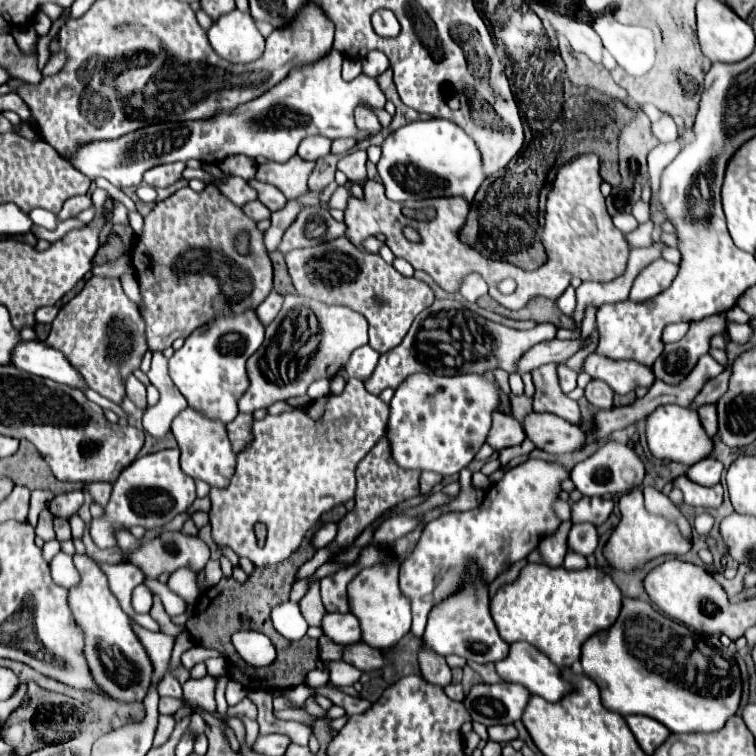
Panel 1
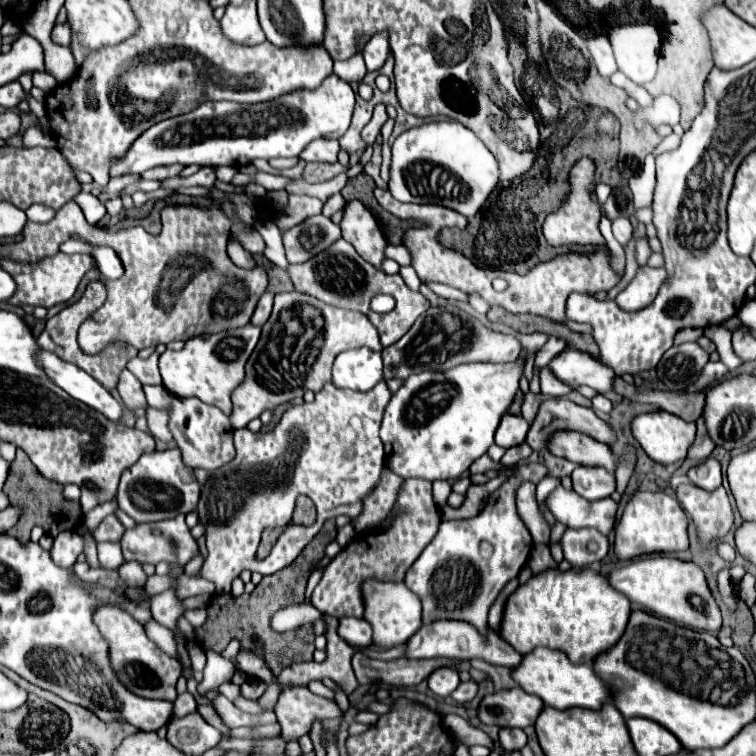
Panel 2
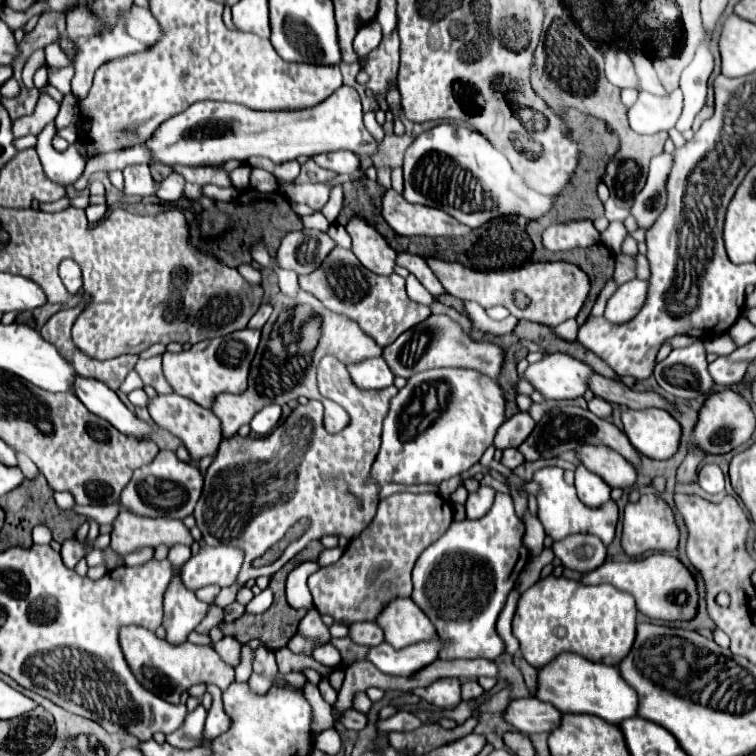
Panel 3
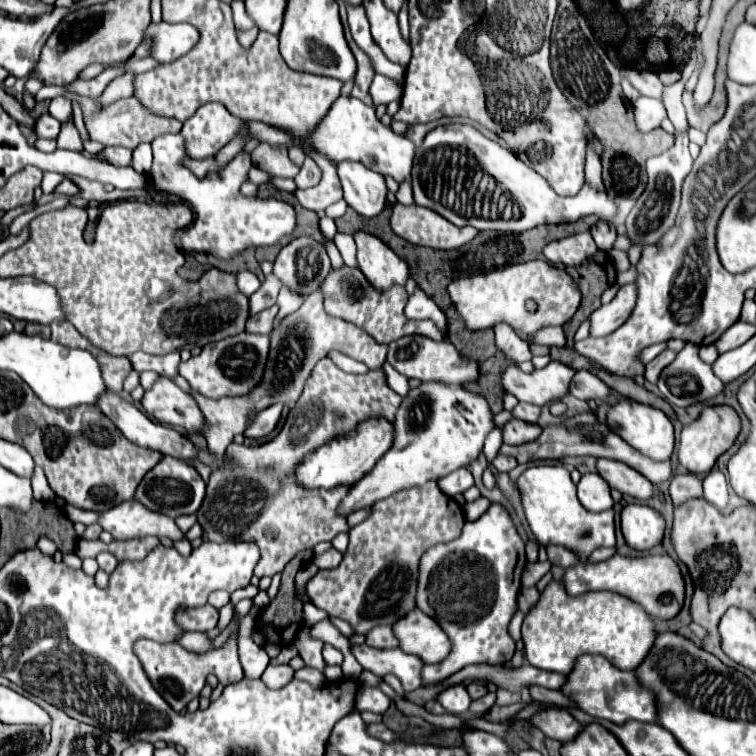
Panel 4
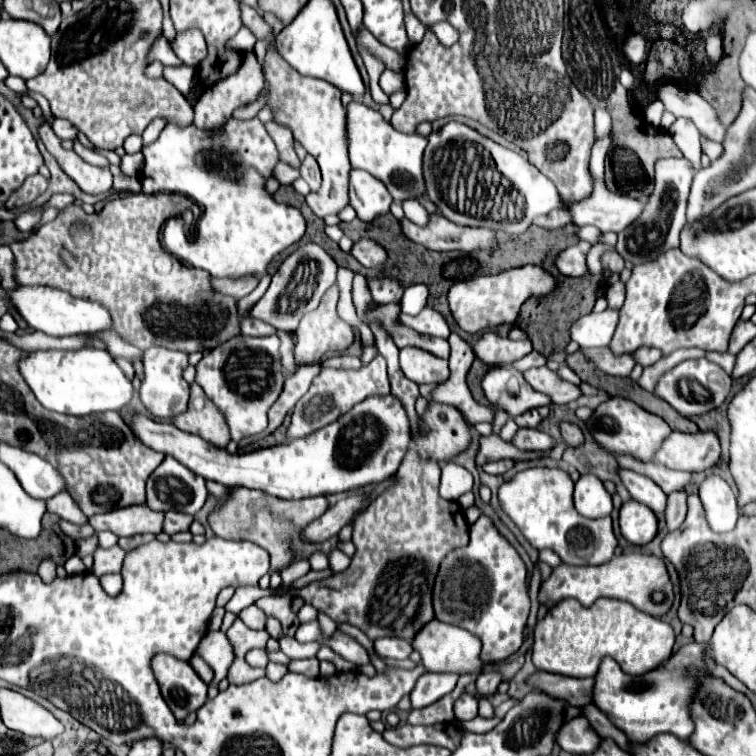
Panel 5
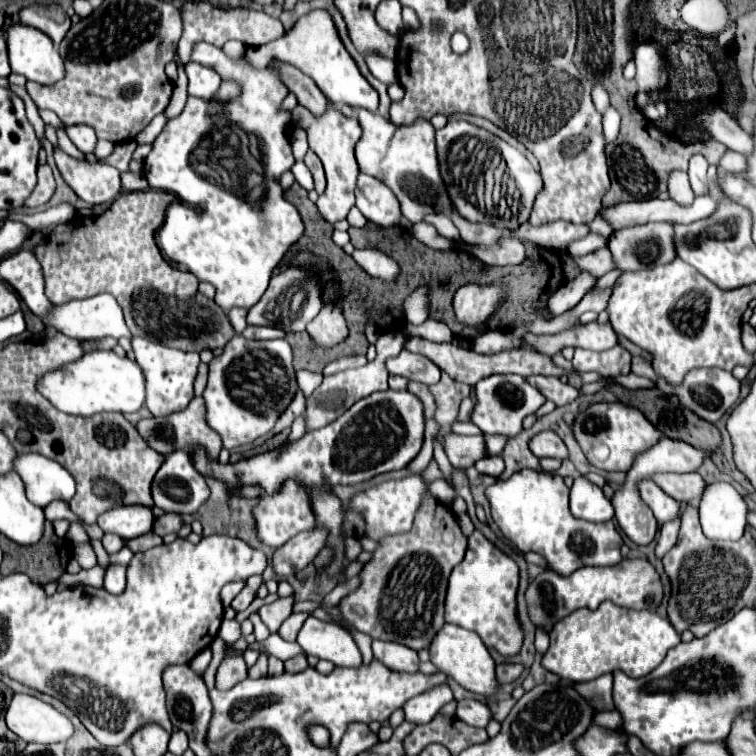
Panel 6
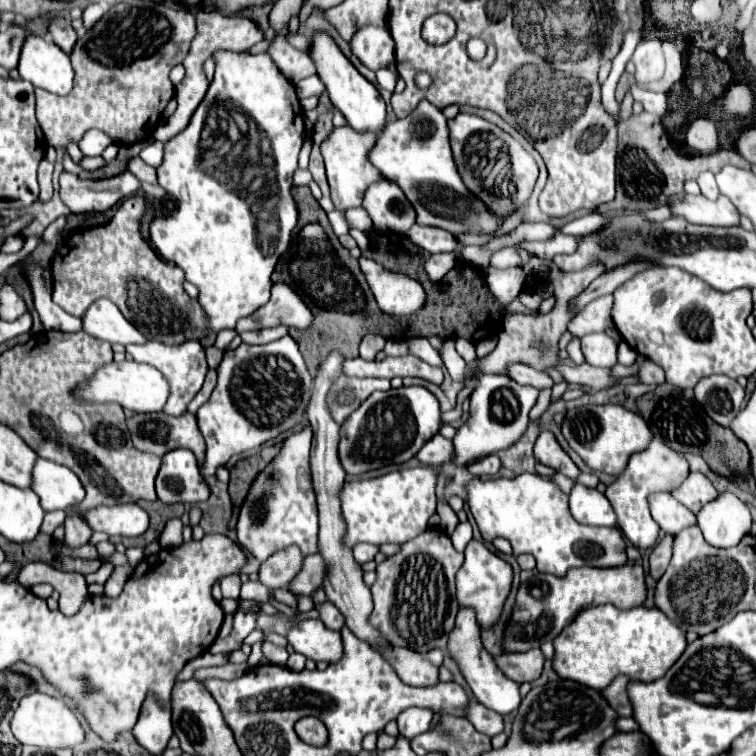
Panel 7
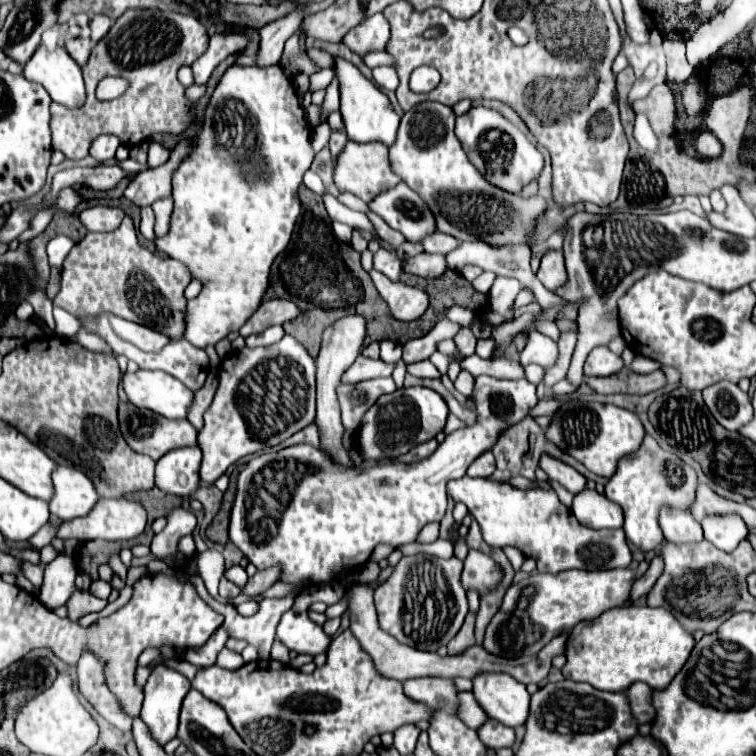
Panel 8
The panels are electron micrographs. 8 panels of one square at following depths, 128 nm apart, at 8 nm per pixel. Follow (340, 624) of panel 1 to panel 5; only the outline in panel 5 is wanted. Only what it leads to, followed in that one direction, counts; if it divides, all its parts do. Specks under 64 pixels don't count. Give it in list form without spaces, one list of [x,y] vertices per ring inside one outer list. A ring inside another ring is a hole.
[[[380,638],[374,642],[374,648],[380,656],[398,658],[398,660],[408,658],[412,652],[412,646],[406,640],[396,640],[396,638]]]

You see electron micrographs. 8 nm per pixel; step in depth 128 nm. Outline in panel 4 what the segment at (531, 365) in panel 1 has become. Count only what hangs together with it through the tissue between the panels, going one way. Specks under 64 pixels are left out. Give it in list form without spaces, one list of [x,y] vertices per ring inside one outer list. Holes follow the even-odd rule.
[[[430,380],[430,382],[420,382],[418,388],[412,388],[408,392],[408,396],[402,398],[402,404],[398,408],[392,424],[394,424],[392,448],[382,456],[380,462],[376,462],[372,472],[362,476],[350,488],[348,496],[340,504],[340,514],[348,516],[350,512],[360,510],[364,506],[372,506],[374,502],[378,502],[384,496],[390,496],[402,488],[420,486],[428,480],[440,480],[442,476],[446,476],[458,468],[470,466],[480,456],[486,436],[494,428],[494,414],[490,410],[488,400],[482,394],[466,390],[464,386],[452,386],[452,384],[444,384],[438,380]]]

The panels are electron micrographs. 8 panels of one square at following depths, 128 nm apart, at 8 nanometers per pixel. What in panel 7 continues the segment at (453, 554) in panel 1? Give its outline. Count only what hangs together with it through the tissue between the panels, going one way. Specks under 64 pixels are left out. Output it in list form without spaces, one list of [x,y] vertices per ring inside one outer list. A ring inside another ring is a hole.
[[[472,540],[466,550],[466,562],[456,574],[456,596],[460,608],[472,608],[476,614],[476,622],[480,628],[488,630],[492,628],[504,608],[504,602],[512,588],[512,566],[504,560],[500,560],[494,552],[490,552],[480,540]],[[406,708],[398,716],[400,734],[408,736],[408,740],[410,740],[410,738],[426,732],[430,728],[432,718],[434,718],[434,712],[428,712],[428,708]]]

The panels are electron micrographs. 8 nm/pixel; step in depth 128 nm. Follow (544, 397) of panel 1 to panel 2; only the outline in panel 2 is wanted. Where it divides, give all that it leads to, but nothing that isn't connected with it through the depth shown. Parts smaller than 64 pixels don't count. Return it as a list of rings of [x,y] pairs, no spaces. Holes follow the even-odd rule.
[[[548,398],[540,404],[534,424],[530,426],[530,432],[526,436],[526,442],[532,446],[532,450],[544,450],[546,440],[550,438],[548,434],[556,430],[576,430],[604,444],[614,442],[612,428],[608,428],[608,424],[604,424],[592,412],[592,408],[578,406],[564,398]]]

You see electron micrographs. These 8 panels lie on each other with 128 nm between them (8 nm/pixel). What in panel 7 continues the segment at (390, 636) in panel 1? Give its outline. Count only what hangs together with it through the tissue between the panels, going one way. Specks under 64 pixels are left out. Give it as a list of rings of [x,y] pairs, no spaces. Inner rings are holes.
[[[462,608],[456,616],[456,624],[450,632],[450,638],[448,638],[448,654],[450,658],[456,662],[456,666],[460,668],[466,684],[470,686],[474,698],[484,704],[486,708],[498,712],[498,714],[508,714],[512,710],[516,710],[520,706],[520,692],[518,692],[518,684],[508,680],[498,668],[496,668],[496,662],[494,658],[484,650],[482,646],[482,640],[480,640],[480,628],[478,628],[478,622],[474,618],[474,614],[468,610],[468,608]]]

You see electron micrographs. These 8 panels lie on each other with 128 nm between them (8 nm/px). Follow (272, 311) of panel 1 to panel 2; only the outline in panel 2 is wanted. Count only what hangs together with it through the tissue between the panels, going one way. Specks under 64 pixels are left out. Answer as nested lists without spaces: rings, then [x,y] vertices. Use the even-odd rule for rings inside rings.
[[[264,292],[264,296],[260,298],[256,310],[254,310],[254,316],[252,316],[252,324],[256,326],[264,326],[270,312],[272,312],[272,302],[274,302],[274,294],[272,292]]]

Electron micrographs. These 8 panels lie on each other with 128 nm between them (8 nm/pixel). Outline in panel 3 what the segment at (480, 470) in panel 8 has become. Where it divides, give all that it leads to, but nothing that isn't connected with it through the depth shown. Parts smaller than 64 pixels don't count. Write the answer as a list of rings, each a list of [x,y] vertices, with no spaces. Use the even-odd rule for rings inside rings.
[[[506,448],[504,450],[504,456],[502,456],[502,464],[508,466],[508,468],[516,468],[524,462],[524,456],[520,456],[520,450],[518,448]]]

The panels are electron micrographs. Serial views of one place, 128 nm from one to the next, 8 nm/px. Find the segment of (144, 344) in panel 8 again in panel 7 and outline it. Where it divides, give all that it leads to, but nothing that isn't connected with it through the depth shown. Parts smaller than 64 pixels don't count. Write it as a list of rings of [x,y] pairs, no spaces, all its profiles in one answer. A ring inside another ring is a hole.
[[[102,298],[96,304],[90,304],[88,312],[84,312],[82,330],[98,340],[120,342],[120,344],[144,344],[146,338],[136,332],[136,328],[122,316],[122,312],[112,304],[112,300]]]

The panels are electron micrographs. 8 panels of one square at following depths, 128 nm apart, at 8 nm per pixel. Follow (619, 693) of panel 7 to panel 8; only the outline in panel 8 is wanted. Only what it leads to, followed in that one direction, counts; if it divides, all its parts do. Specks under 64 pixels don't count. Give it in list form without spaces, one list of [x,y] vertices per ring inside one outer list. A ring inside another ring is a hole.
[[[636,682],[636,684],[632,684],[632,688],[626,690],[628,704],[632,706],[632,716],[636,716],[636,720],[640,724],[652,722],[652,718],[654,718],[654,708],[650,704],[650,694],[652,694],[652,688],[644,682]]]

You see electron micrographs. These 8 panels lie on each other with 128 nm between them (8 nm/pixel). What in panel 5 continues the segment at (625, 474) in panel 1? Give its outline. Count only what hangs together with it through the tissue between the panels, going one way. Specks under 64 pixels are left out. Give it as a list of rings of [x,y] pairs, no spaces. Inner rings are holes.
[[[584,474],[576,482],[574,506],[586,518],[610,516],[610,512],[612,512],[612,496],[604,488],[600,478],[596,478],[592,474]]]

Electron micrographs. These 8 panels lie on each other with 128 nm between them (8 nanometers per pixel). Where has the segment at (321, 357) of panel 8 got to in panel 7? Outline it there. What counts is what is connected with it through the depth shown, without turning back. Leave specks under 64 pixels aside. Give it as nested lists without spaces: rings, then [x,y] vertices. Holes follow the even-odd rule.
[[[332,352],[326,356],[326,360],[320,364],[320,372],[314,378],[314,392],[312,392],[312,400],[308,404],[308,418],[314,430],[314,438],[312,438],[312,450],[310,450],[310,472],[312,472],[312,484],[314,484],[314,492],[316,492],[316,504],[318,504],[318,522],[320,522],[320,530],[318,530],[318,542],[320,542],[320,556],[326,562],[326,574],[324,574],[324,590],[328,600],[344,614],[346,618],[346,626],[360,638],[366,640],[370,646],[376,644],[386,644],[386,640],[380,636],[380,632],[376,632],[370,624],[368,624],[368,616],[372,612],[372,596],[370,596],[370,588],[362,582],[362,568],[360,564],[354,560],[352,550],[344,548],[344,518],[340,516],[340,488],[344,486],[344,468],[340,466],[338,460],[338,430],[340,426],[332,420],[330,410],[326,406],[326,394],[328,388],[332,386],[332,382],[342,376],[340,366],[342,366],[344,356],[340,352]]]

